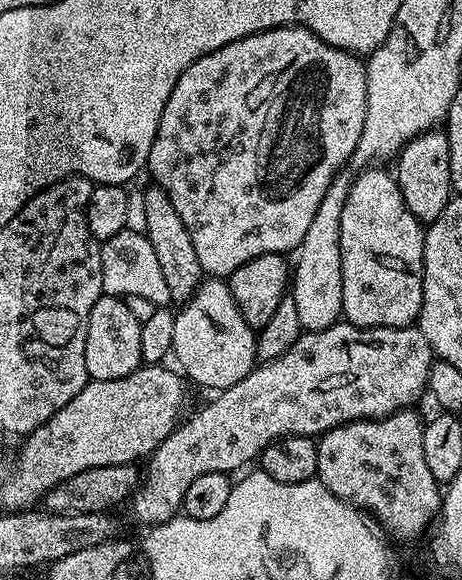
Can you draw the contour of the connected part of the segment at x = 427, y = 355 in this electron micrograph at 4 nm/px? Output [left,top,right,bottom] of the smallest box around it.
[131,321,434,523]

